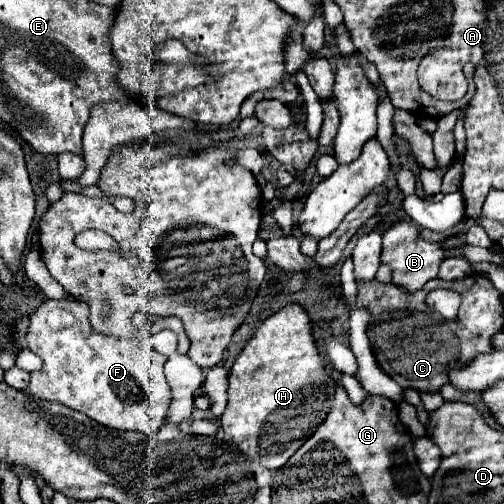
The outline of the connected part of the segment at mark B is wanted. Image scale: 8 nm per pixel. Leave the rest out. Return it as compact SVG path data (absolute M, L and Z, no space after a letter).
M395 222L385 234L383 234L383 252L381 262L389 264L393 268L393 284L407 288L409 292L421 290L429 280L437 278L439 266L445 260L445 248L441 242L427 242L421 236L421 228L409 222Z

